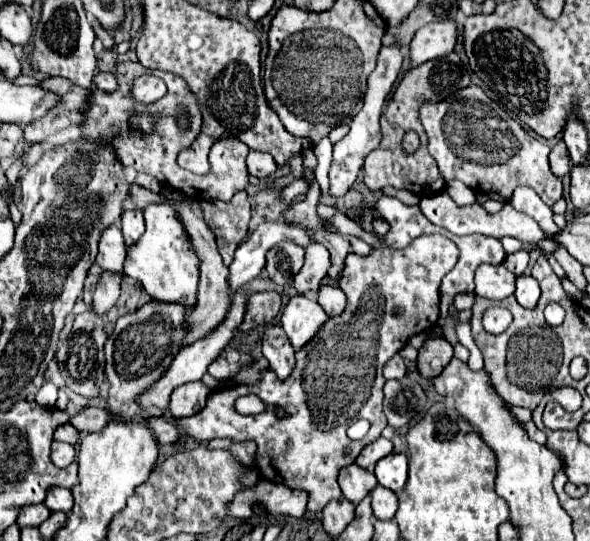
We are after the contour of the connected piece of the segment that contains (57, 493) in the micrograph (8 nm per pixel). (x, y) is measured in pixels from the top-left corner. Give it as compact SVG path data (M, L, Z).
M52 486L48 492L46 492L46 500L44 504L54 512L54 510L60 510L60 512L70 512L72 510L72 492L66 490L66 488L58 488L58 486Z

